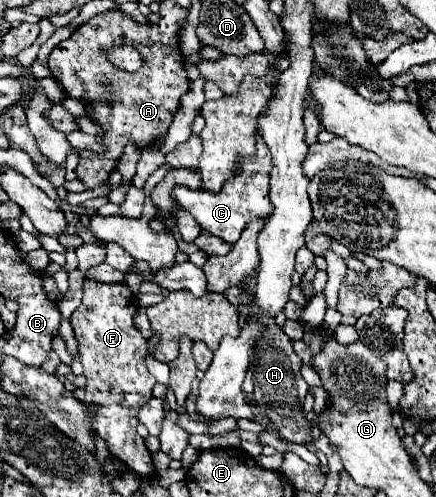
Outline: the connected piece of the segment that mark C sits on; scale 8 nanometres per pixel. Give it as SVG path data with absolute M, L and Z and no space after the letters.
M258 129L256 133L256 155L246 159L246 157L240 157L238 159L238 169L240 173L230 177L228 181L224 181L220 193L208 193L208 191L192 191L188 187L174 187L170 197L178 203L180 209L188 211L196 223L202 227L202 231L210 233L210 235L216 235L220 239L224 239L226 243L236 243L242 229L246 227L248 221L252 219L266 219L272 215L272 203L270 203L270 197L268 197L268 179L270 179L270 167L272 167L272 159L270 159L270 151L266 147L266 143L262 141L262 133Z

